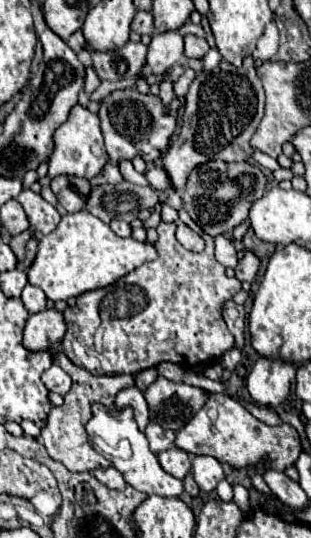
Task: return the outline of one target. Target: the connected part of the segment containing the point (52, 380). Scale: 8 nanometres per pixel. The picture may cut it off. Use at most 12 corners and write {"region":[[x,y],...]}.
{"region":[[56,362],[42,374],[50,392],[64,396],[72,384]]}

